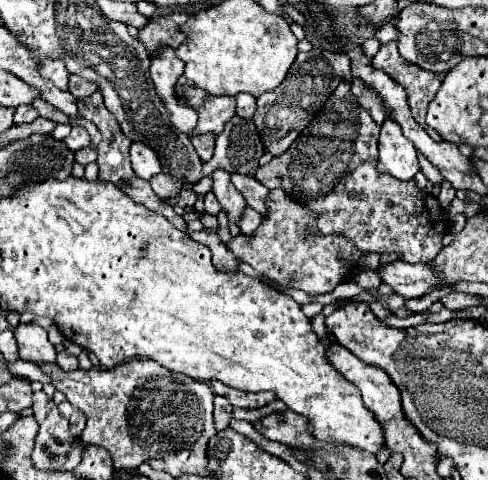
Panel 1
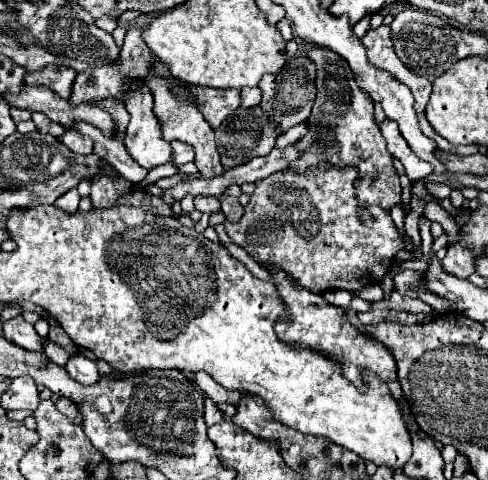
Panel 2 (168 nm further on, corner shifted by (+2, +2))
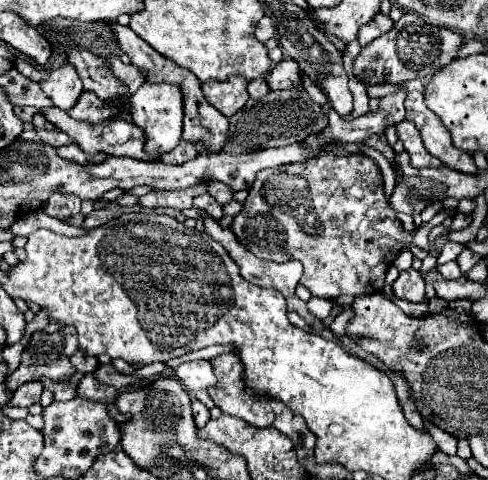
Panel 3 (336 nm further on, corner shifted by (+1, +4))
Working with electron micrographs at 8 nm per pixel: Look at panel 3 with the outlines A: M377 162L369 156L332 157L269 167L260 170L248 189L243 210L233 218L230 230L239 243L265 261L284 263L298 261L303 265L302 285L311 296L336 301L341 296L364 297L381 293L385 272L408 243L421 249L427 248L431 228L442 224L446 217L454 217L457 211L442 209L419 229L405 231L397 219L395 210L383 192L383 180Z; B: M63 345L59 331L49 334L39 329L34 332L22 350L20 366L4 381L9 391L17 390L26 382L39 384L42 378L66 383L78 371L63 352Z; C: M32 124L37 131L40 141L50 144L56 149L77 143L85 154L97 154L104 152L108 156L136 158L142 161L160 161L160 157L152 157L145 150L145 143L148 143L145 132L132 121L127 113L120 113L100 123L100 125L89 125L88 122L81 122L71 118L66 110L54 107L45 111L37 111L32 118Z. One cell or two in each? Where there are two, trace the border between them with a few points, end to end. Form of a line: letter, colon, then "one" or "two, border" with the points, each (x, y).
A: one
B: one
C: two, border (42, 111), (53, 124), (64, 131), (74, 142)

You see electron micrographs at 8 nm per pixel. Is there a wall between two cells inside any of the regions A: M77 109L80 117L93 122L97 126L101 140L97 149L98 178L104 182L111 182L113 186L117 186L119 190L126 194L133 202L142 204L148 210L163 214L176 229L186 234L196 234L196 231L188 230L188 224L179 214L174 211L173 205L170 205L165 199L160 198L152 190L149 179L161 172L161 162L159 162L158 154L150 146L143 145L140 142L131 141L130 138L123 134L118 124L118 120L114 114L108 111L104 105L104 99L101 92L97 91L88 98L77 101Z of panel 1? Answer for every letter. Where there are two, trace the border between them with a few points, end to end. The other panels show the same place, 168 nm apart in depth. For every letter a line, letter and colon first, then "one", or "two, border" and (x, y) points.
A: two, border (132, 141), (128, 149), (131, 168), (140, 177), (148, 180)

